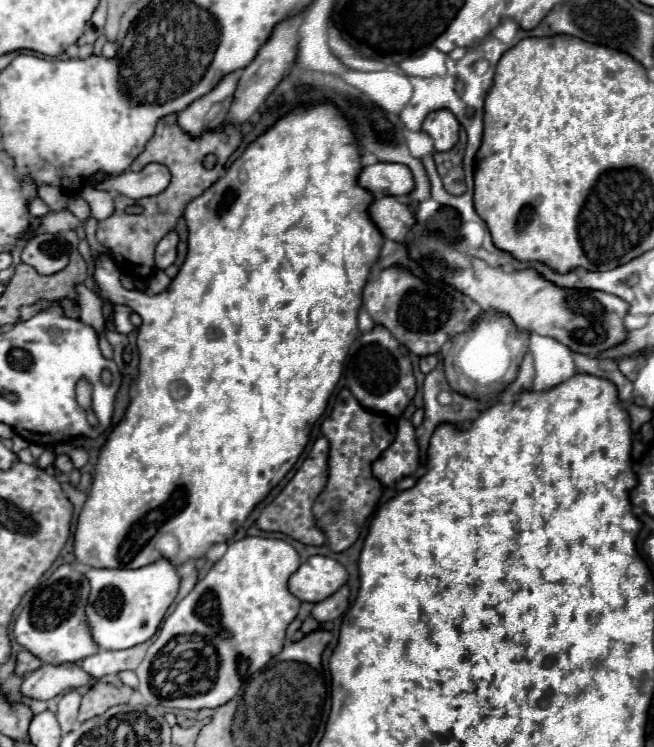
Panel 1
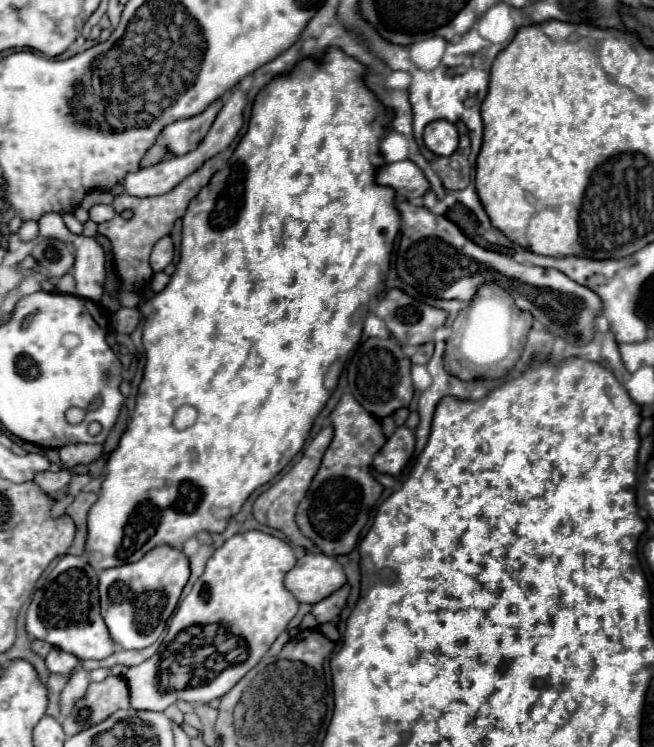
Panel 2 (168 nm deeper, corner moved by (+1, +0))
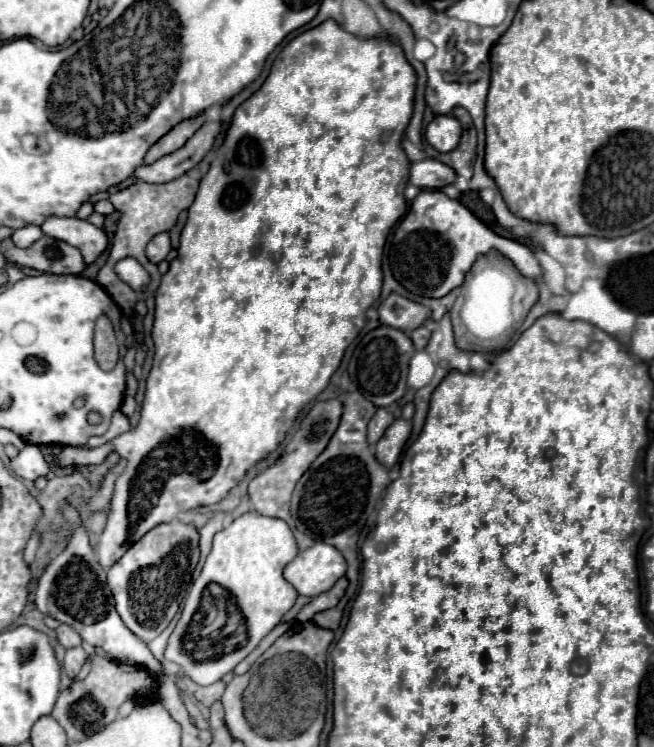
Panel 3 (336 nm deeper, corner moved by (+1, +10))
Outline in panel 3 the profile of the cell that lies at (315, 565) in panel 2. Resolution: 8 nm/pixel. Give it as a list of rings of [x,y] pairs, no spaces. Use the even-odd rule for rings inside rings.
[[[317,542],[299,552],[297,558],[285,566],[283,576],[299,594],[319,596],[321,592],[327,592],[327,588],[331,588],[345,570],[347,564],[341,552],[331,544]]]

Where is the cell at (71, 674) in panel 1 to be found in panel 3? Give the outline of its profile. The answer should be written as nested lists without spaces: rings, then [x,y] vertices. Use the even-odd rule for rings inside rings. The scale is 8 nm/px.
[[[61,624],[61,626],[55,630],[55,634],[57,634],[57,642],[59,642],[65,650],[81,646],[81,636],[79,636],[71,626],[67,626],[67,624]]]

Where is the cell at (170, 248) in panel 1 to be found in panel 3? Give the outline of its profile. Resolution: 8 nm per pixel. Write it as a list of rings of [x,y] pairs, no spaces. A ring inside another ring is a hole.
[[[161,232],[161,234],[157,234],[157,236],[147,244],[147,258],[149,258],[153,264],[159,264],[161,260],[167,258],[169,250],[171,250],[169,234],[167,234],[167,232]]]

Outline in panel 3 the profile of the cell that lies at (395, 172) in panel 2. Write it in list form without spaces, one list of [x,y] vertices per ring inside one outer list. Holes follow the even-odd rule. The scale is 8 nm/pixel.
[[[423,158],[411,162],[409,182],[417,188],[443,188],[455,180],[455,172],[439,160]]]

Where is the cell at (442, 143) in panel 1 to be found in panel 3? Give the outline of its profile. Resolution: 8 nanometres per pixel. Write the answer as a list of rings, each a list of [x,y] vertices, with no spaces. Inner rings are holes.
[[[445,114],[445,116],[435,116],[427,130],[425,130],[427,142],[439,150],[439,152],[449,152],[459,144],[461,138],[461,124],[455,116]]]

